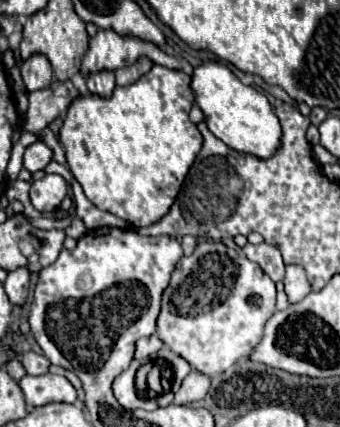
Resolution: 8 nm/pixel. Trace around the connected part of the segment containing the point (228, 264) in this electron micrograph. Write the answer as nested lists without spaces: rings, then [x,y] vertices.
[[[200,243],[190,257],[182,257],[172,273],[170,285],[162,295],[162,311],[158,317],[158,337],[176,355],[188,359],[188,363],[206,375],[226,371],[232,363],[248,357],[256,343],[262,339],[264,323],[272,317],[276,303],[274,281],[260,271],[258,263],[244,259],[238,249],[230,249],[224,243]]]

